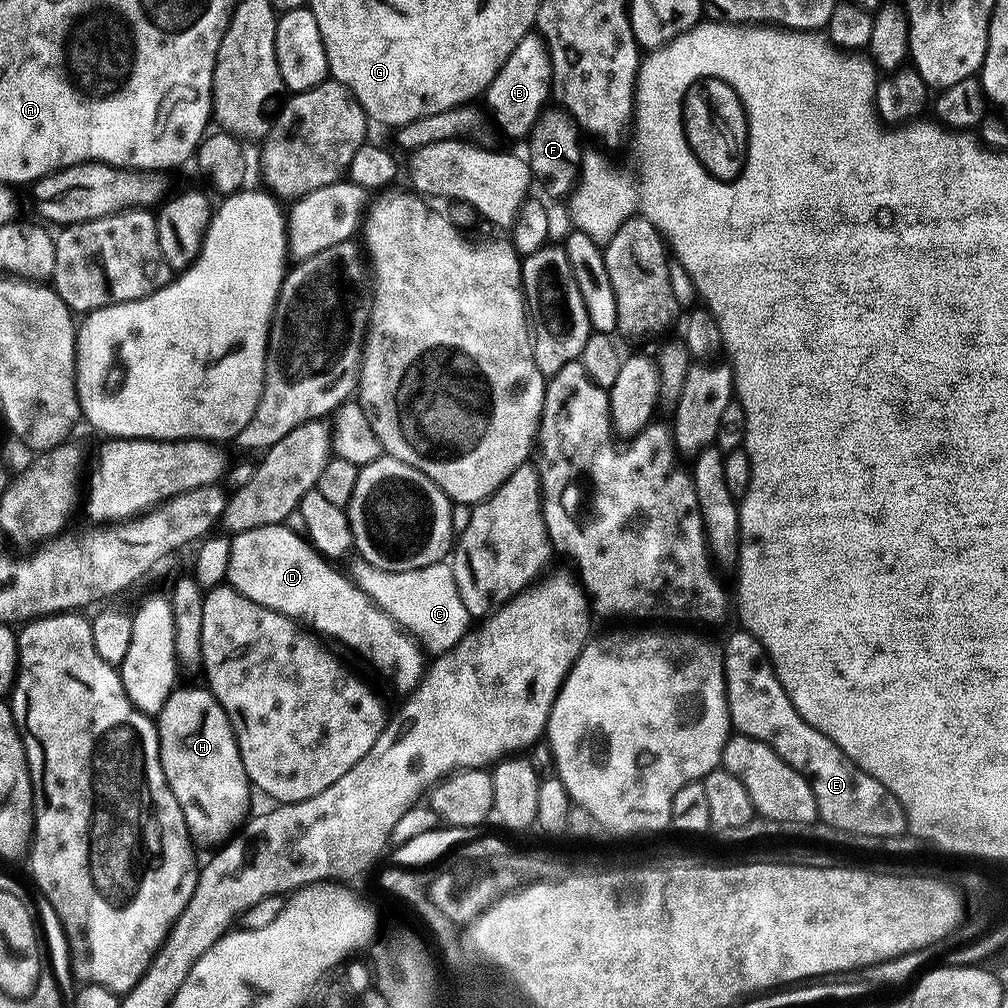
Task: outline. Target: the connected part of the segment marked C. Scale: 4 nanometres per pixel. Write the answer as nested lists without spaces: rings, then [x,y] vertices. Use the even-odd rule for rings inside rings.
[[[362,559],[355,563],[350,571],[352,583],[362,589],[395,624],[400,625],[425,653],[449,652],[470,630],[468,611],[466,606],[462,606],[454,574],[447,563],[405,572],[387,572],[378,566],[370,566],[370,562]]]

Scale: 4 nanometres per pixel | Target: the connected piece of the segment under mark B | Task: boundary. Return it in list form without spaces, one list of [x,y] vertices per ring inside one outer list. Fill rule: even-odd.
[[[531,31],[525,34],[522,42],[518,42],[518,46],[514,46],[510,58],[506,58],[502,70],[498,70],[494,82],[488,87],[486,98],[494,104],[497,118],[506,127],[513,128],[520,138],[524,138],[549,103],[548,91],[553,91],[553,88],[548,42],[543,36]]]

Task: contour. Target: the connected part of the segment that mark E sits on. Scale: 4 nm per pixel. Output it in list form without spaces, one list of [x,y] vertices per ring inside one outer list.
[[[737,630],[728,641],[723,641],[722,651],[724,653],[724,689],[728,691],[728,719],[731,727],[739,735],[749,736],[758,742],[769,744],[778,754],[778,758],[794,766],[794,770],[798,770],[798,774],[806,778],[814,794],[817,817],[833,830],[848,833],[849,837],[873,835],[875,838],[889,838],[891,835],[905,835],[908,819],[904,817],[898,798],[894,798],[894,794],[890,794],[890,790],[886,790],[886,786],[882,786],[878,778],[870,778],[870,774],[866,774],[850,758],[846,758],[846,754],[842,754],[842,750],[838,750],[838,746],[834,746],[834,742],[830,742],[826,734],[814,730],[810,722],[800,717],[798,710],[794,710],[786,690],[782,690],[782,682],[778,682],[772,663],[768,661],[764,647],[758,643],[756,637],[743,630]]]

